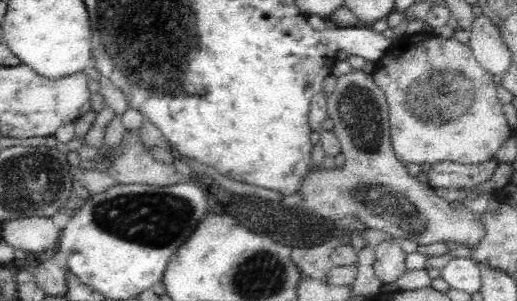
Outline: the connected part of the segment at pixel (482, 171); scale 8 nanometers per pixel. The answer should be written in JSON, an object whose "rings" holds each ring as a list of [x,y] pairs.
{"rings":[[[495,157],[476,164],[440,161],[432,164],[428,172],[428,184],[433,188],[467,189],[467,187],[475,187],[493,175],[498,163]]]}

